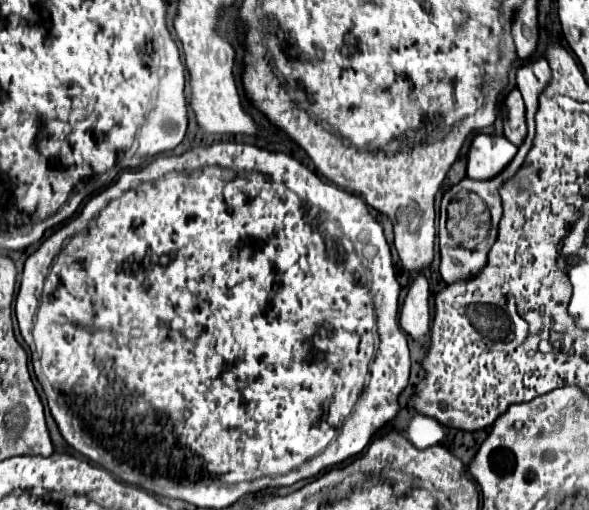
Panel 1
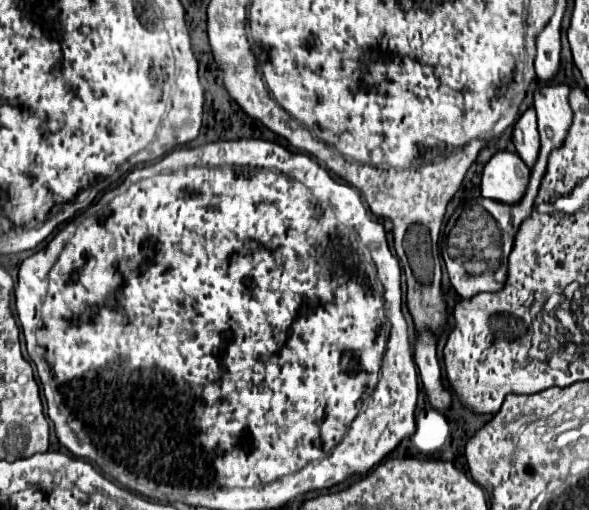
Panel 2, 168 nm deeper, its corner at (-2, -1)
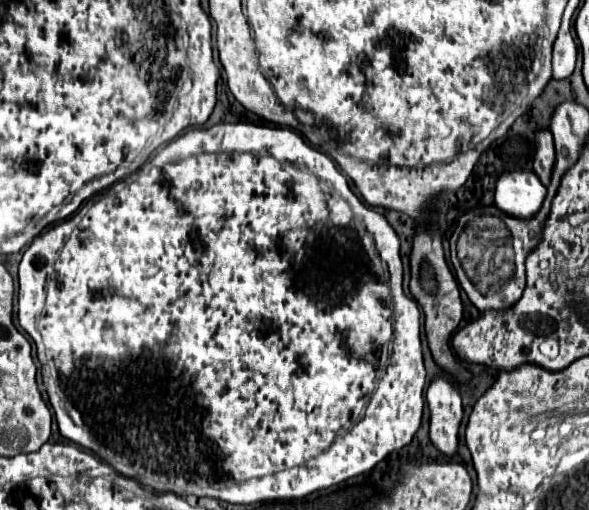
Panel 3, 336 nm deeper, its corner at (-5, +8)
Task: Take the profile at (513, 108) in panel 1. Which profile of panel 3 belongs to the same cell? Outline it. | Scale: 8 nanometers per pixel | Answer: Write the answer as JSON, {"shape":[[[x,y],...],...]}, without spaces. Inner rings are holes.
{"shape":[[[549,131],[537,133],[535,145],[537,145],[537,151],[535,151],[535,159],[533,159],[533,171],[541,179],[541,183],[545,187],[549,187],[551,171],[553,171],[553,163],[555,163],[555,147],[553,147],[551,133]]]}

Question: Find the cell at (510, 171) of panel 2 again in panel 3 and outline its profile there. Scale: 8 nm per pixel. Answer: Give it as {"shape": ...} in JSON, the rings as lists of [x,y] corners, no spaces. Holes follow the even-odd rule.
{"shape":[[[531,171],[503,173],[495,189],[495,205],[509,217],[531,219],[543,205],[545,185]]]}

